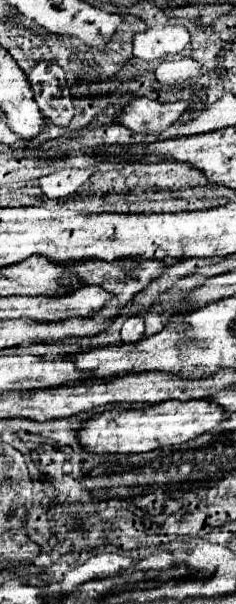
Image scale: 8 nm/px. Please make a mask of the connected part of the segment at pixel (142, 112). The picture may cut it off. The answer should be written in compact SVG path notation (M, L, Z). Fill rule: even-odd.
M133 98L117 116L119 124L127 126L139 134L161 134L171 124L175 124L193 104L193 100L177 100L177 102L157 102L151 98Z

